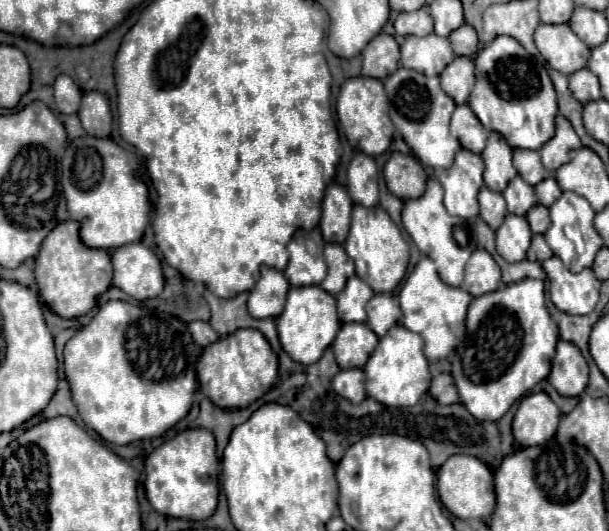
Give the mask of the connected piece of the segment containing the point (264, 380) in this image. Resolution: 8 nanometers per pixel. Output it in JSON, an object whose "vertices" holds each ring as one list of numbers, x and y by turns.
{"vertices":[[239,329,205,347,197,363,197,379,201,391,221,409,245,409,269,391,277,381,277,355,261,331]]}

